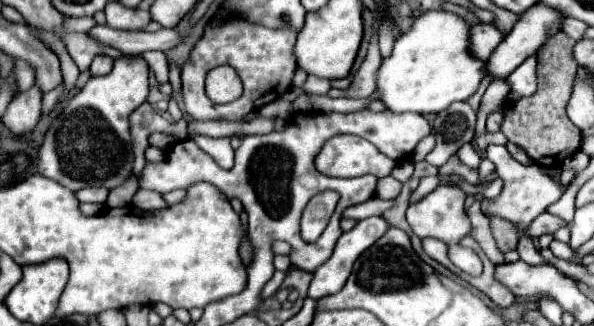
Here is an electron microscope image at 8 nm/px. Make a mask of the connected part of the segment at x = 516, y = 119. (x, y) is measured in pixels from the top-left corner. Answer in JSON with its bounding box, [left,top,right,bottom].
[502,30,576,166]

